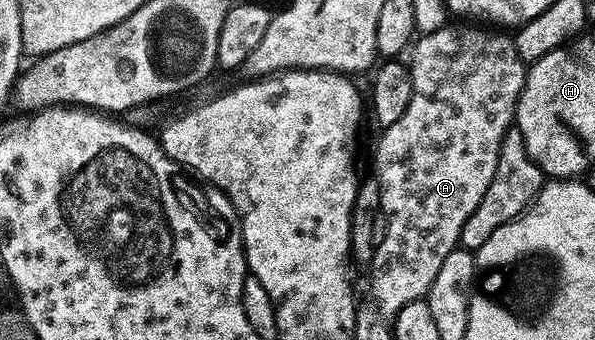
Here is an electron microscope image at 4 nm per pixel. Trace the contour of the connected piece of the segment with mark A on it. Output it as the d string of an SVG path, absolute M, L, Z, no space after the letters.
M451 23L436 33L420 36L414 46L414 51L415 58L409 61L409 68L413 75L413 87L415 88L413 103L409 103L409 111L405 111L405 119L393 123L393 127L382 130L381 136L383 138L380 139L379 146L375 149L376 174L374 173L374 176L381 187L381 203L383 204L381 213L387 218L389 231L385 231L385 243L377 246L375 260L370 262L369 269L371 269L372 277L371 293L375 296L374 308L379 309L381 315L386 319L394 319L401 311L405 311L405 307L409 307L409 303L417 303L428 297L433 283L437 283L437 275L441 271L442 265L445 264L445 259L449 259L449 255L455 249L460 248L459 240L465 223L469 223L473 211L477 211L477 207L481 207L481 199L485 199L485 191L489 191L489 183L493 183L493 179L497 175L497 163L501 155L503 140L516 124L519 96L523 93L529 72L528 66L521 59L518 47L510 36L507 38L503 33L490 33L487 29L474 29L471 25Z

